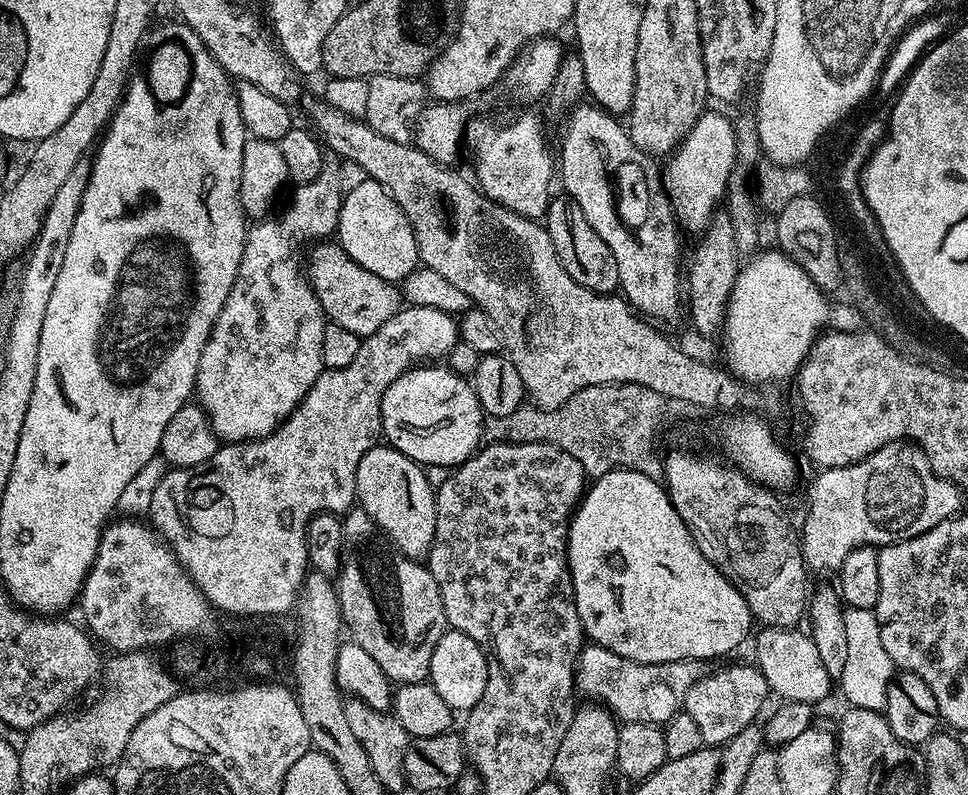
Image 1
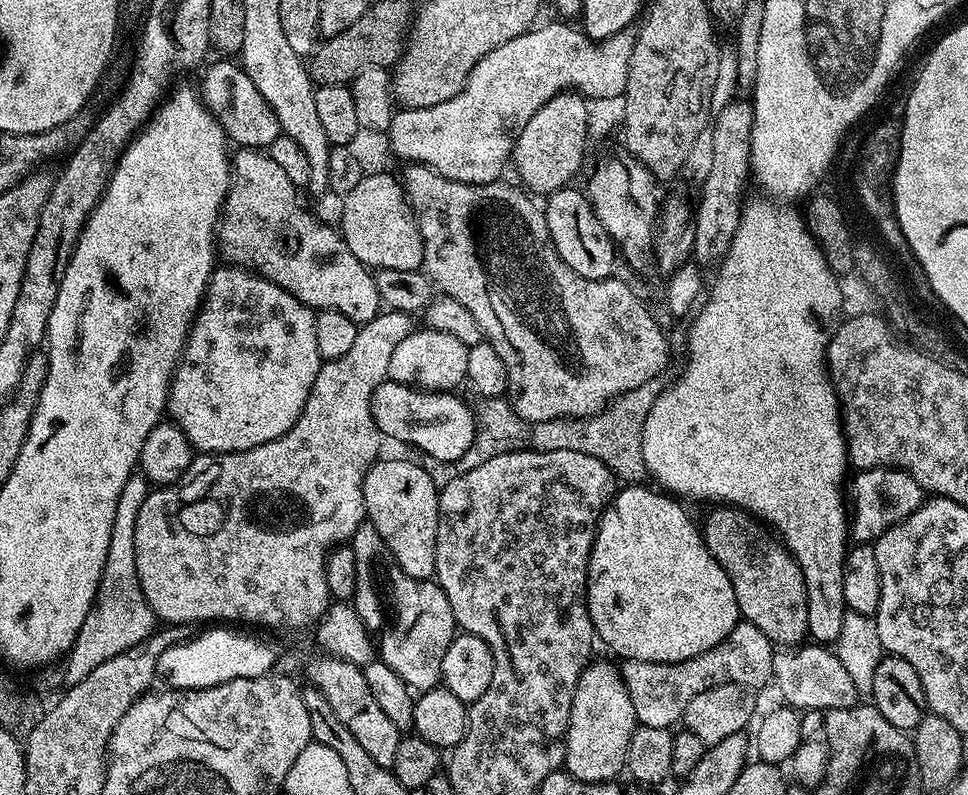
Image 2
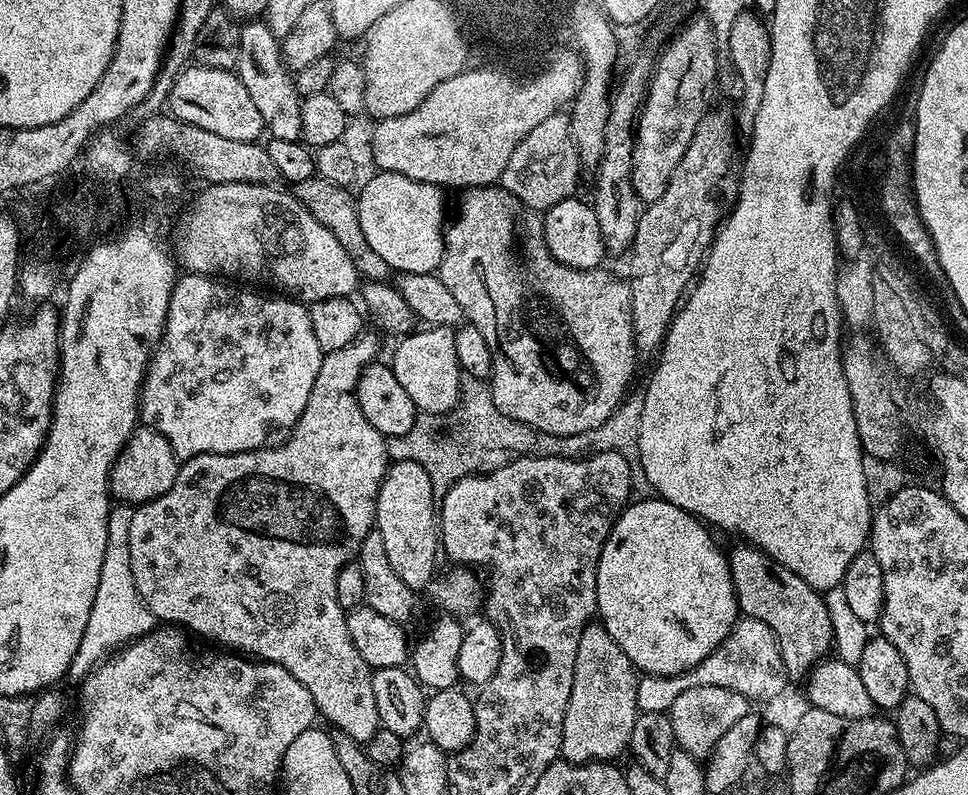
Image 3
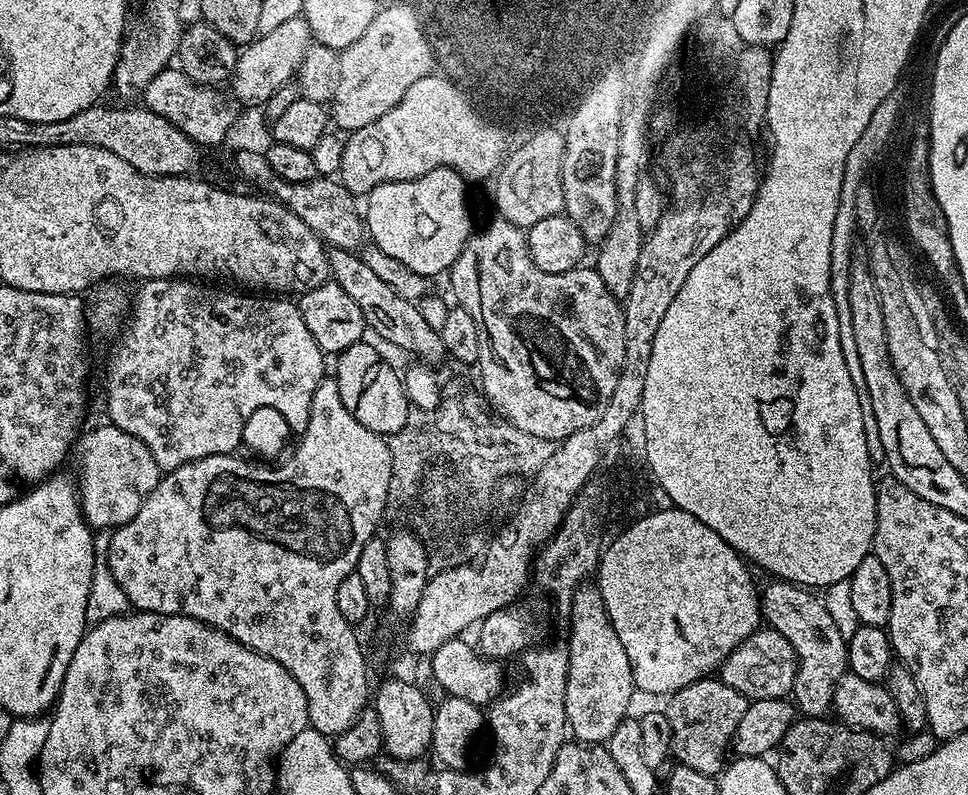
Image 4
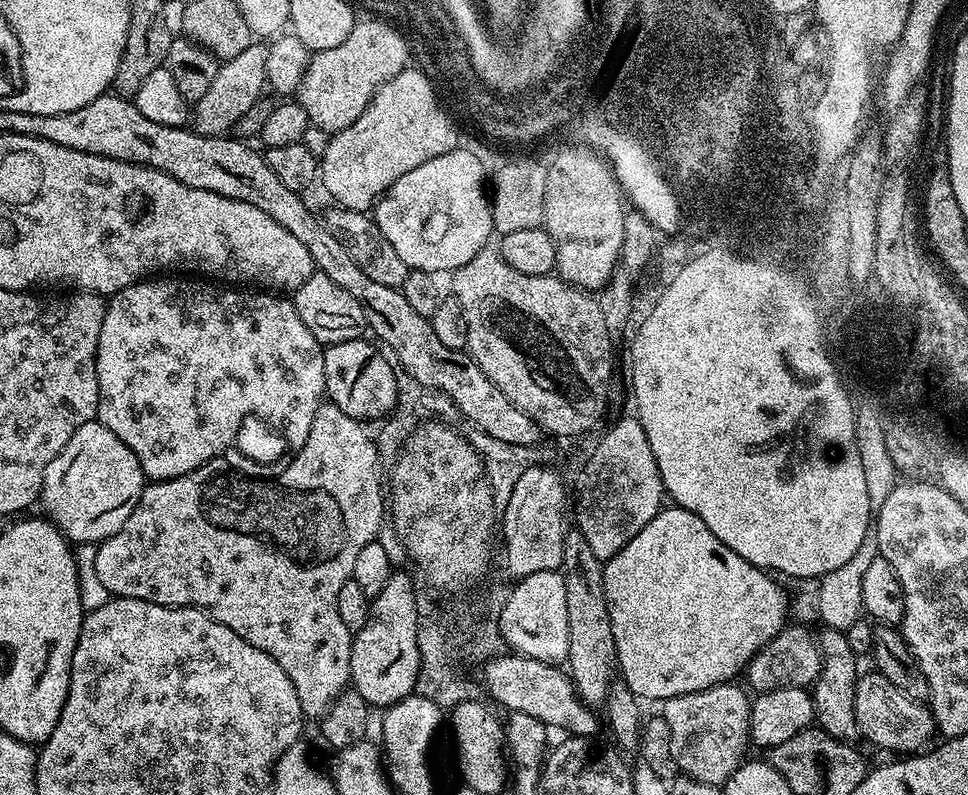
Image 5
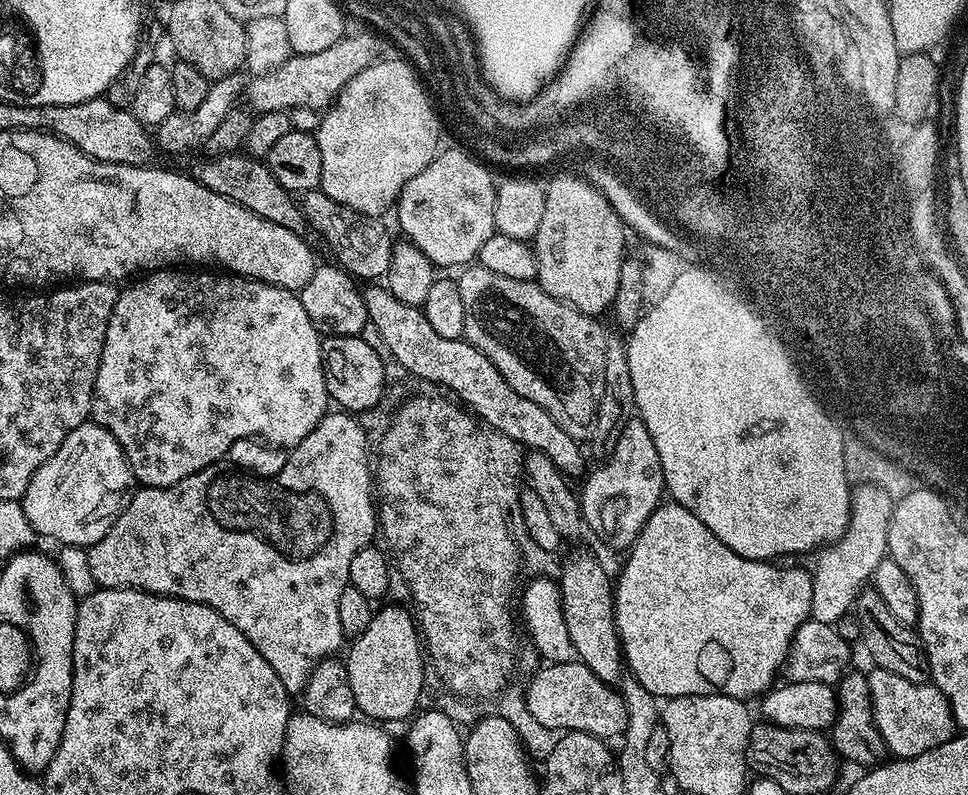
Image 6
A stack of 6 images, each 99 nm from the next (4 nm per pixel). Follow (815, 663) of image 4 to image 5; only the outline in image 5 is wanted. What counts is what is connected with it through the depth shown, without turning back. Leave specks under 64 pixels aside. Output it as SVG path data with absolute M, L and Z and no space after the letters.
M821 627L819 631L818 643L823 660L820 665L820 676L810 688L814 710L816 711L815 723L834 738L852 742L858 736L854 708L854 694L858 679L858 671L856 672L858 656L850 648L845 633L840 632L837 628L825 627Z

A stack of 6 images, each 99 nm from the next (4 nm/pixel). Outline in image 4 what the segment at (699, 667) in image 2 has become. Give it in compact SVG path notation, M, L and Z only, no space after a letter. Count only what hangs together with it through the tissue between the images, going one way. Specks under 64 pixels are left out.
M761 626L720 663L718 678L730 690L738 690L749 702L754 700L783 700L791 693L796 677L796 655L778 630Z

